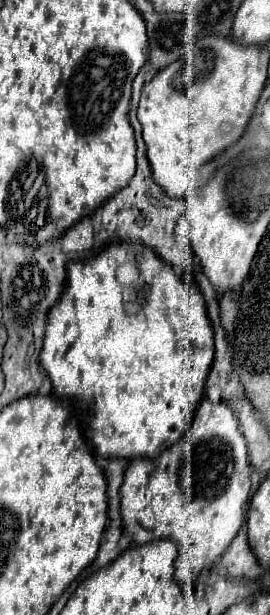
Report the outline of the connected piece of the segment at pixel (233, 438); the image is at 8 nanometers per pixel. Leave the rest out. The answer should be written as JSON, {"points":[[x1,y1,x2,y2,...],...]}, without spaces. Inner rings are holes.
{"points":[[207,397,201,399,189,429,185,431,183,439,175,443,171,449,161,453,157,459,131,459,129,467,125,471,125,479,121,485,121,517,131,533,133,541,143,545,147,541,155,539,171,539,179,547,179,557,175,565,175,581,181,586,192,587,195,575,209,569,211,563,215,563,221,553,229,547,233,537,243,525,245,513,243,505,249,501,249,461,247,461,247,447,243,441,243,435,239,433,239,423,233,413,233,409,219,401,211,403]]}

